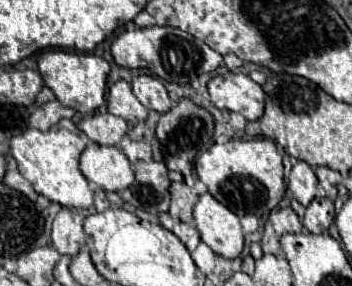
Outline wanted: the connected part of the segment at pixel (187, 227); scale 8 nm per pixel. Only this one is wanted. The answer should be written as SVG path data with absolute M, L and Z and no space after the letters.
M160 214L160 216L158 216L158 222L160 222L160 226L164 226L166 230L174 232L174 234L184 242L184 246L186 246L190 252L200 244L200 234L198 234L198 230L196 230L192 224L176 222L174 218L170 218L170 214Z

